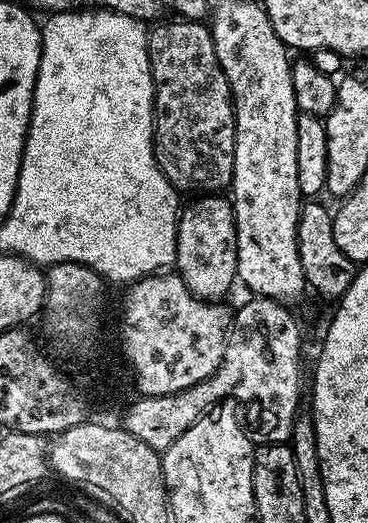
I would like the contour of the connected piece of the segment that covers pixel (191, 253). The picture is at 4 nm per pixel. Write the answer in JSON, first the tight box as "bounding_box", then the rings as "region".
{"bounding_box":[175,192,238,300],"region":[[[210,192],[204,196],[197,196],[192,199],[193,202],[189,207],[182,209],[180,211],[177,220],[177,260],[175,263],[176,269],[179,271],[182,280],[184,280],[188,285],[190,290],[197,295],[198,298],[202,300],[217,300],[220,299],[220,294],[225,294],[229,289],[232,288],[233,282],[238,281],[237,276],[237,229],[235,228],[235,216],[233,215],[233,203],[228,197],[222,196],[217,192]]]}

